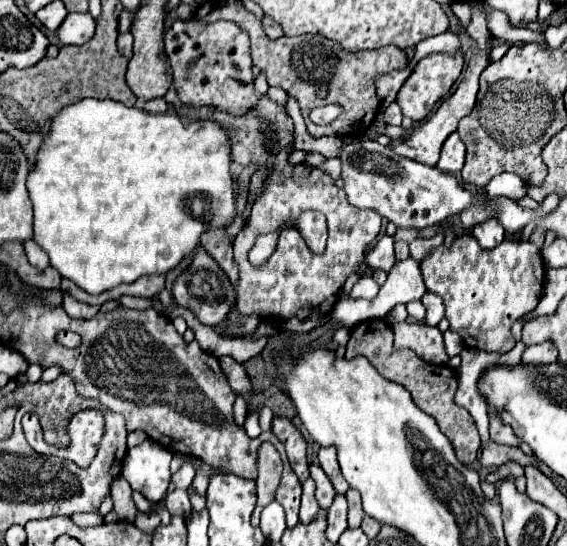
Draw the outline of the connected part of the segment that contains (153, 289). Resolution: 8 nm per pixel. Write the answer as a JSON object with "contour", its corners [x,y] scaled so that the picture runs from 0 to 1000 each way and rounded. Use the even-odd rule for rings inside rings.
{"contour":[[[270,502],[247,507],[243,515],[236,515],[233,522],[208,522],[187,537],[176,540],[155,540],[145,529],[134,529],[134,522],[127,522],[127,515],[109,515],[109,529],[120,533],[127,544],[134,544],[138,551],[148,551],[155,559],[180,559],[187,551],[198,548],[212,548],[215,540],[240,540],[240,544],[254,544],[254,548],[268,548],[275,544],[286,529],[291,527],[293,507],[284,502]]]}

